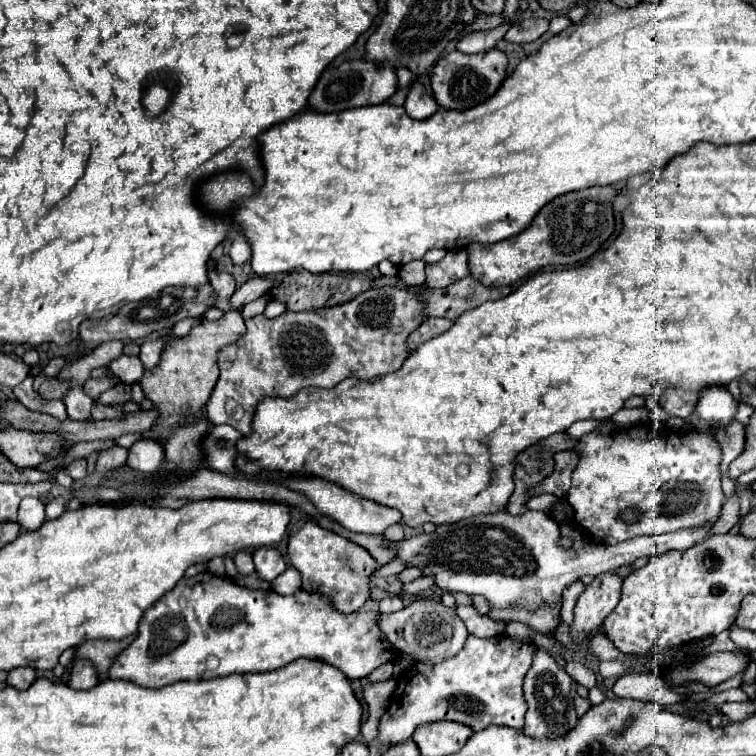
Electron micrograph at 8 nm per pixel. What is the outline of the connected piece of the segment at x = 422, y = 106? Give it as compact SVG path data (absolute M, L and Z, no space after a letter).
M414 82L410 94L408 94L406 102L404 102L404 110L414 120L426 120L438 110L438 104L436 104L436 100L432 100L430 94L426 94L422 84Z

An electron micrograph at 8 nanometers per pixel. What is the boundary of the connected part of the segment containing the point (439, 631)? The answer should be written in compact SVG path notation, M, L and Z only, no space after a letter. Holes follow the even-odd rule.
M430 598L414 600L410 606L394 614L380 614L380 628L388 638L388 642L394 648L398 648L402 654L412 656L412 660L416 662L428 662L428 664L438 664L446 658L456 656L456 652L460 652L468 636L466 626L456 616L454 608L446 608L440 600L430 600ZM406 630L408 638L404 636Z

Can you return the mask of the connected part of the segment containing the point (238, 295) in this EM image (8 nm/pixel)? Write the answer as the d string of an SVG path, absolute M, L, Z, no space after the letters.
M250 278L242 288L238 288L238 290L232 294L230 302L232 302L232 306L238 310L238 308L242 308L244 304L248 304L248 302L252 302L252 300L264 296L270 288L276 288L276 286L280 286L280 278Z

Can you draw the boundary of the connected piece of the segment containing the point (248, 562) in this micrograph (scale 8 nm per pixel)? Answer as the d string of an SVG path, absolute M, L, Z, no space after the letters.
M244 550L244 552L236 552L234 562L236 562L236 566L238 566L238 570L240 570L242 574L250 574L250 572L254 572L252 554L250 554L248 550Z

